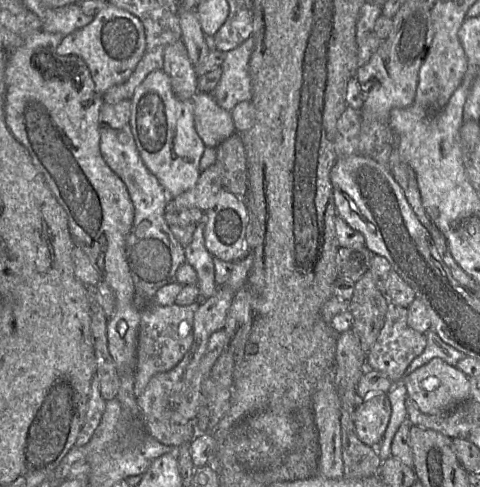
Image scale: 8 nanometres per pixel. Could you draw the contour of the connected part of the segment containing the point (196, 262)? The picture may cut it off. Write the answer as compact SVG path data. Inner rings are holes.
M204 221L196 225L192 241L184 250L186 262L197 272L199 300L210 298L217 292L219 286L215 281L213 256L207 250L204 242Z

